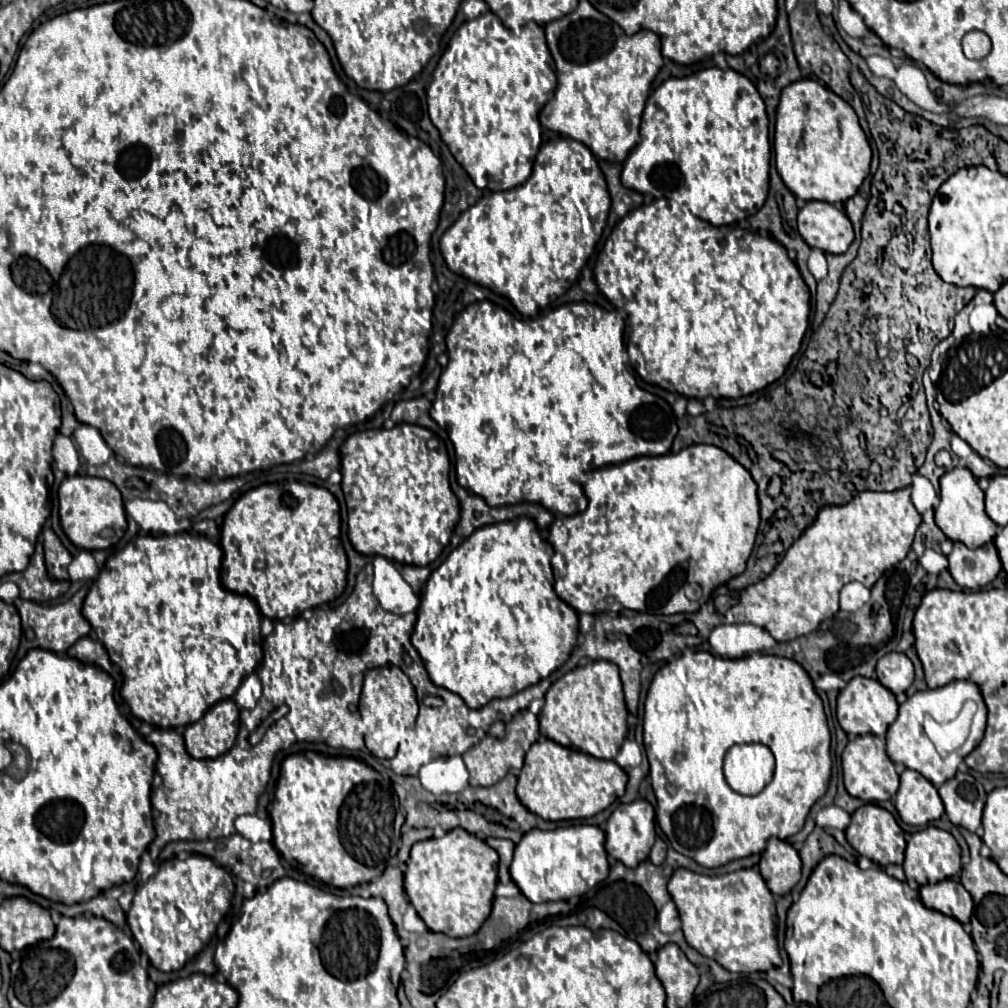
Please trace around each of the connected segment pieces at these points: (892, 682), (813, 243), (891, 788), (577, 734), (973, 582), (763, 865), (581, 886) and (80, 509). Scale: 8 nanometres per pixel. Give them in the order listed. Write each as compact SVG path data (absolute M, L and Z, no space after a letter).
M892 651L878 661L876 675L886 689L890 689L892 693L902 693L914 681L914 665L904 653Z
M808 201L798 213L798 231L810 247L818 247L824 253L846 253L854 239L854 229L848 215L826 201Z
M858 735L846 745L842 753L842 771L844 771L846 791L852 797L858 797L866 803L878 803L878 801L886 801L894 797L900 785L894 763L886 755L884 741L874 735Z
M590 661L588 665L576 667L552 683L552 687L546 693L546 703L540 711L540 733L564 747L582 751L586 755L592 755L598 759L614 759L628 731L626 717L628 717L628 709L624 703L618 667L612 661Z
M954 543L948 561L950 575L960 587L966 589L986 587L996 579L998 571L1002 569L994 543L986 543L978 549L968 549L964 543Z
M782 839L768 841L758 865L760 875L774 895L786 895L800 881L800 855L790 843Z
M568 825L552 831L530 829L530 833L524 833L516 845L510 865L514 883L532 903L564 901L582 895L604 881L608 871L610 865L604 849L604 831L596 825Z
M90 475L66 477L58 489L60 521L68 539L80 549L108 549L120 541L126 531L126 511L120 491L106 479Z

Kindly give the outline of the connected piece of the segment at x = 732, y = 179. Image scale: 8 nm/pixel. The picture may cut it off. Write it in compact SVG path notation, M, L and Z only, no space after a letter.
M706 67L700 69L692 75L686 77L670 77L666 79L660 87L654 89L654 93L648 97L646 101L646 109L642 113L640 123L640 137L642 141L630 151L630 155L626 157L624 165L622 165L622 185L640 193L648 193L656 199L666 197L672 199L676 203L684 203L690 207L690 211L712 223L712 225L732 225L738 223L750 215L754 215L766 201L768 195L768 171L770 171L770 137L768 137L768 115L766 115L766 105L758 93L758 89L754 87L754 83L748 77L742 77L740 73L734 73L734 69L720 69L720 67Z

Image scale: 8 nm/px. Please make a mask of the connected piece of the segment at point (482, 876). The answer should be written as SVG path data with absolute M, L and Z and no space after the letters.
M452 829L440 839L412 845L404 873L404 889L418 915L432 931L468 937L488 919L498 879L498 853L464 829Z

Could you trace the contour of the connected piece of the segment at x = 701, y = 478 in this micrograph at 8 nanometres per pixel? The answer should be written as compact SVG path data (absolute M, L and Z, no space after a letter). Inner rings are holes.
M690 445L678 453L666 453L660 457L636 457L618 465L608 465L602 469L594 469L590 473L582 475L582 485L584 493L588 497L588 507L582 513L576 513L572 517L558 515L554 523L550 525L550 537L548 541L554 547L554 557L552 557L552 569L554 569L554 589L562 601L566 601L572 609L580 613L600 613L600 611L620 611L620 609L634 609L634 611L646 611L652 615L674 615L674 613L692 613L698 611L704 601L710 599L712 591L732 577L740 575L746 567L746 561L752 553L754 539L758 533L760 525L760 505L758 505L758 495L756 495L756 483L750 477L750 473L738 465L726 451L714 447L714 445ZM688 583L698 583L702 587L702 599L696 603L690 601L684 593L684 587Z

